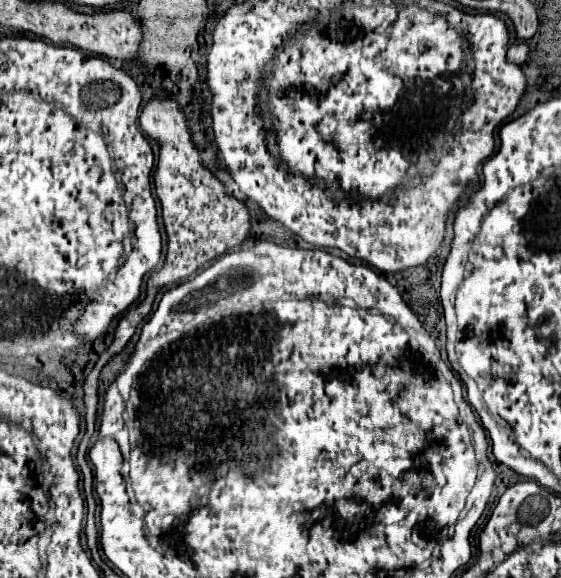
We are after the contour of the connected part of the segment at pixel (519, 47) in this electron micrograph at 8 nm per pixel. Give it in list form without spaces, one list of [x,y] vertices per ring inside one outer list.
[[[526,42],[512,44],[510,50],[508,50],[508,60],[510,62],[516,62],[516,64],[522,64],[528,58],[528,52],[530,52],[530,46]]]

